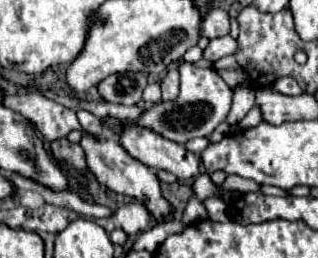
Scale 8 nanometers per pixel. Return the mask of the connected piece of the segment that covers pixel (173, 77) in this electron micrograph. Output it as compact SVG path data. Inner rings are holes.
M177 68L167 70L167 74L161 78L161 94L165 100L175 100L179 94L179 72Z

